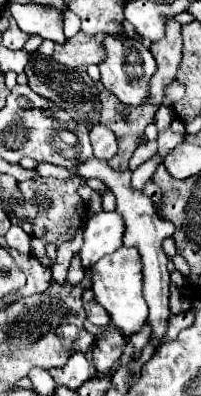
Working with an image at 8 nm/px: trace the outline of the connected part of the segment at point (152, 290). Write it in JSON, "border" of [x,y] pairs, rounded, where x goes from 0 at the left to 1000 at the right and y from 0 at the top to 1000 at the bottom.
{"border":[[[433,402],[423,412],[403,412],[373,437],[413,452],[493,452],[522,462],[522,472],[542,482],[562,482],[562,492],[582,497],[582,538],[602,543],[602,553],[622,558],[622,593],[612,593],[612,619],[622,624],[672,624],[711,654],[711,740],[721,740],[721,760],[741,770],[741,816],[761,821],[761,846],[771,851],[811,851],[831,836],[831,806],[851,795],[841,785],[841,684],[831,684],[831,644],[811,639],[811,604],[861,593],[861,563],[801,553],[771,538],[761,508],[711,487],[652,472],[652,432],[562,432],[562,422],[542,422],[542,412],[522,402]]]}

